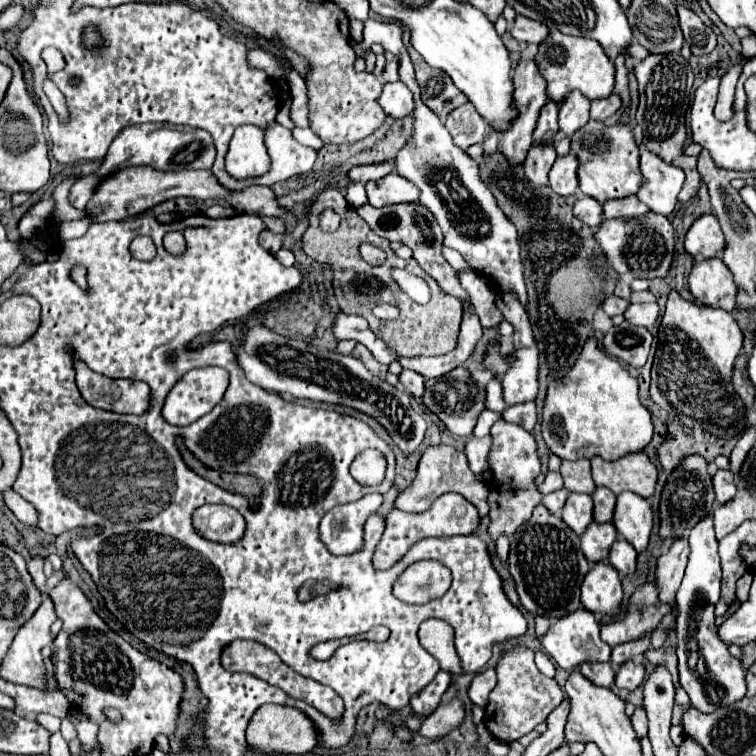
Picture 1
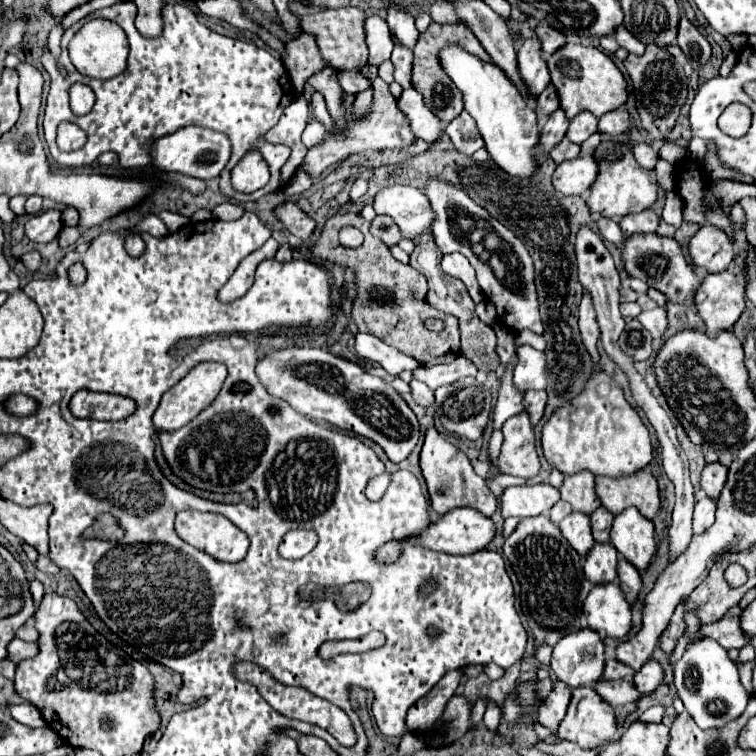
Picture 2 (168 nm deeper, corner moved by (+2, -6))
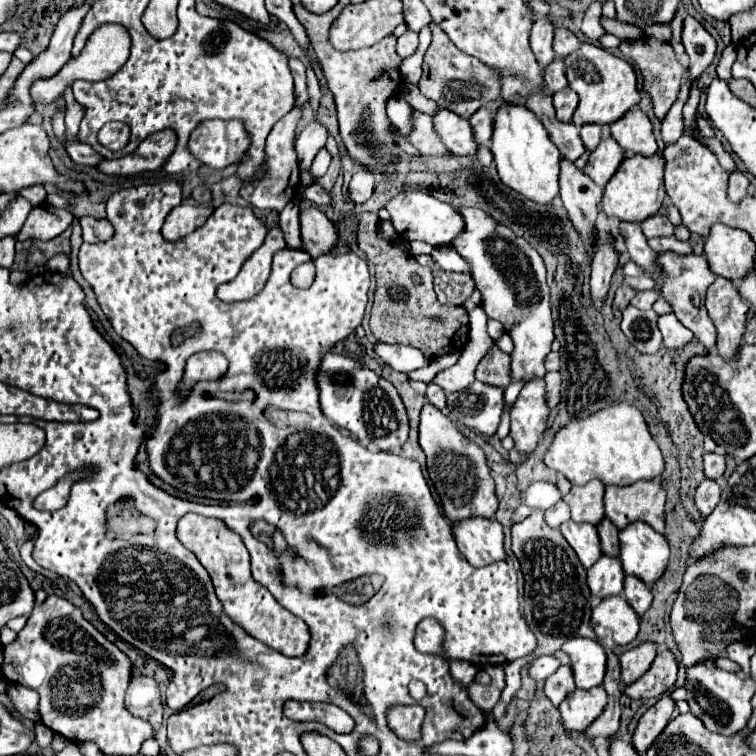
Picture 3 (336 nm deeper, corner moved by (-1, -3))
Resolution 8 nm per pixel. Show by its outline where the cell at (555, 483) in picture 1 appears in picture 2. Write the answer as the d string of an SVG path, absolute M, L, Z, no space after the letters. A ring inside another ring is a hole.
M536 484L536 486L510 486L500 496L502 518L516 516L528 518L548 512L560 500L558 488L550 484Z

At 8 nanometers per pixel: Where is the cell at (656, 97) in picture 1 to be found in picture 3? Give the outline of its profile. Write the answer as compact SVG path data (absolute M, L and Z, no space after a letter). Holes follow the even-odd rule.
M645 35L645 37L633 39L633 41L621 41L619 51L623 53L623 57L625 57L627 61L635 63L635 65L641 69L641 73L643 73L643 77L645 77L643 85L645 85L645 89L649 91L651 99L653 99L655 115L657 115L657 119L663 119L665 113L667 113L667 111L671 109L671 105L675 103L677 93L679 93L679 87L681 87L681 83L683 83L685 77L687 77L687 69L679 63L679 59L677 59L673 47L671 47L669 43L663 43L663 41L655 39L655 37L647 37L647 35Z

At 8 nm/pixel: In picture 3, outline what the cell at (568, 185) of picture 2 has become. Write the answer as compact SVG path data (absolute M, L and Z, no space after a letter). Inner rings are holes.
M607 137L599 143L599 147L589 155L589 163L585 167L585 173L599 185L605 187L609 177L619 169L621 161L627 157L627 153L617 145L613 137Z

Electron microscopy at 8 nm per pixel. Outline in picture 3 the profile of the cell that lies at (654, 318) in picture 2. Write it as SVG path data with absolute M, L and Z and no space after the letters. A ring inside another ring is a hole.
M673 313L659 317L659 331L663 335L663 345L667 349L683 349L693 341L693 333L687 327L683 327Z

